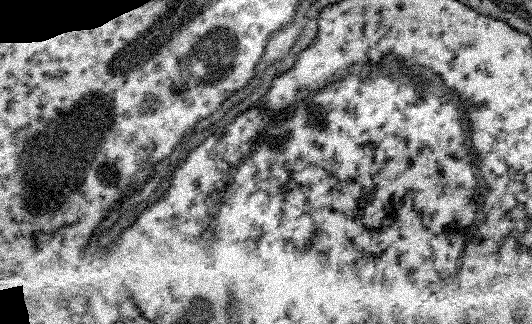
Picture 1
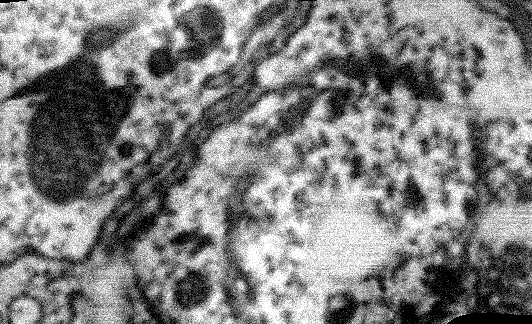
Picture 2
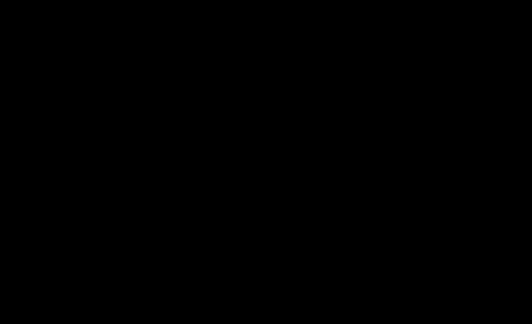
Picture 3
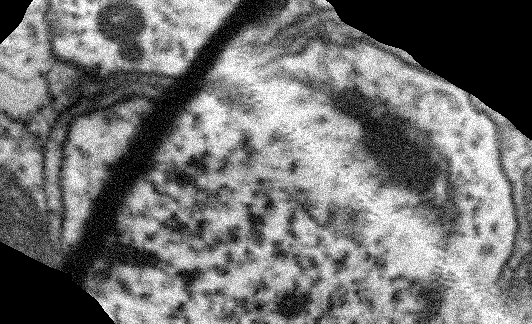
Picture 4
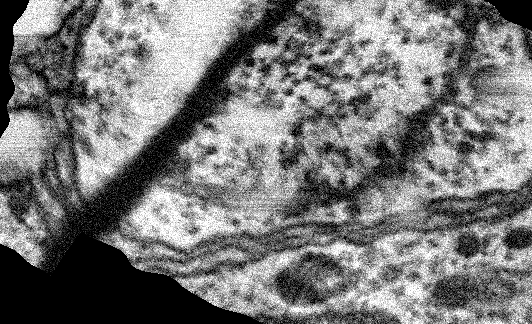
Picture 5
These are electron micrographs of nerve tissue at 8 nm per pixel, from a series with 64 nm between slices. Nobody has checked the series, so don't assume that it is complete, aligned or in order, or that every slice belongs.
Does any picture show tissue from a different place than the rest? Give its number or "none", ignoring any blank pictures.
none

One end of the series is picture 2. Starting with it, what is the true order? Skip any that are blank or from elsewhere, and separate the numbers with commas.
2, 1, 5, 4

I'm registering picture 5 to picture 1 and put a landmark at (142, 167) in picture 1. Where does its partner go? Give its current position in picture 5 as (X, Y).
(436, 228)

